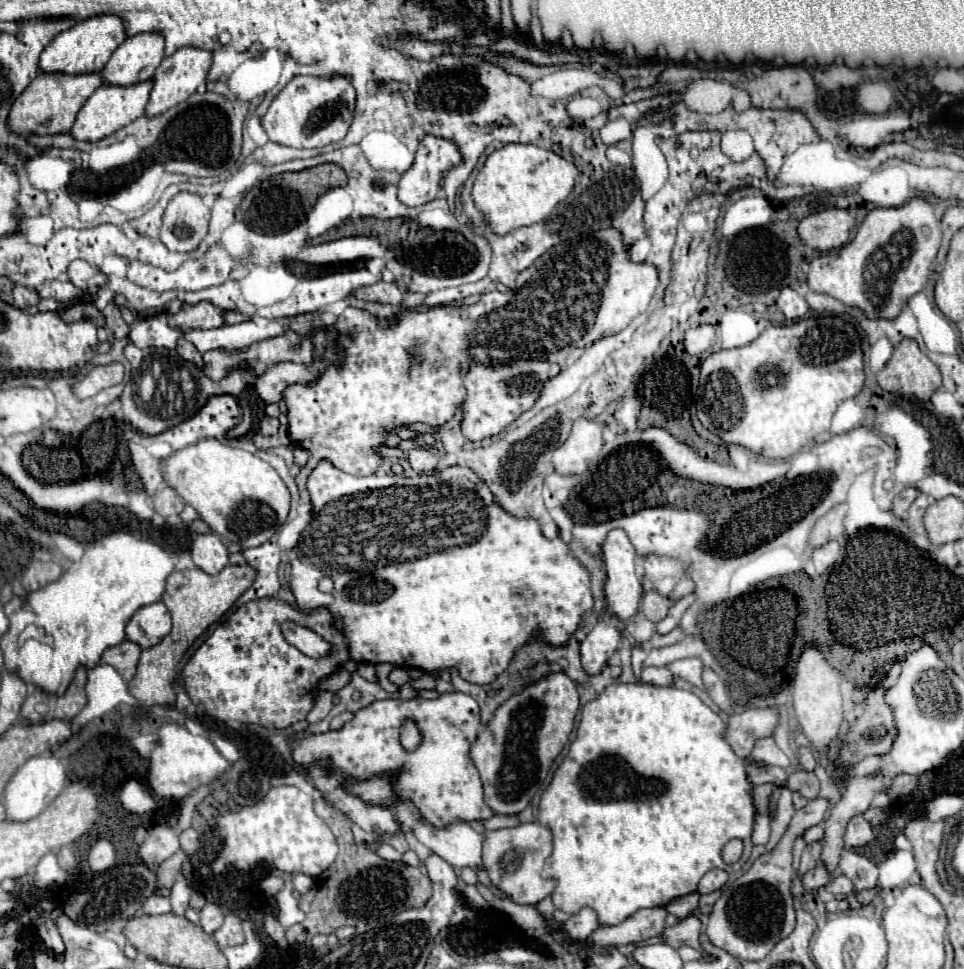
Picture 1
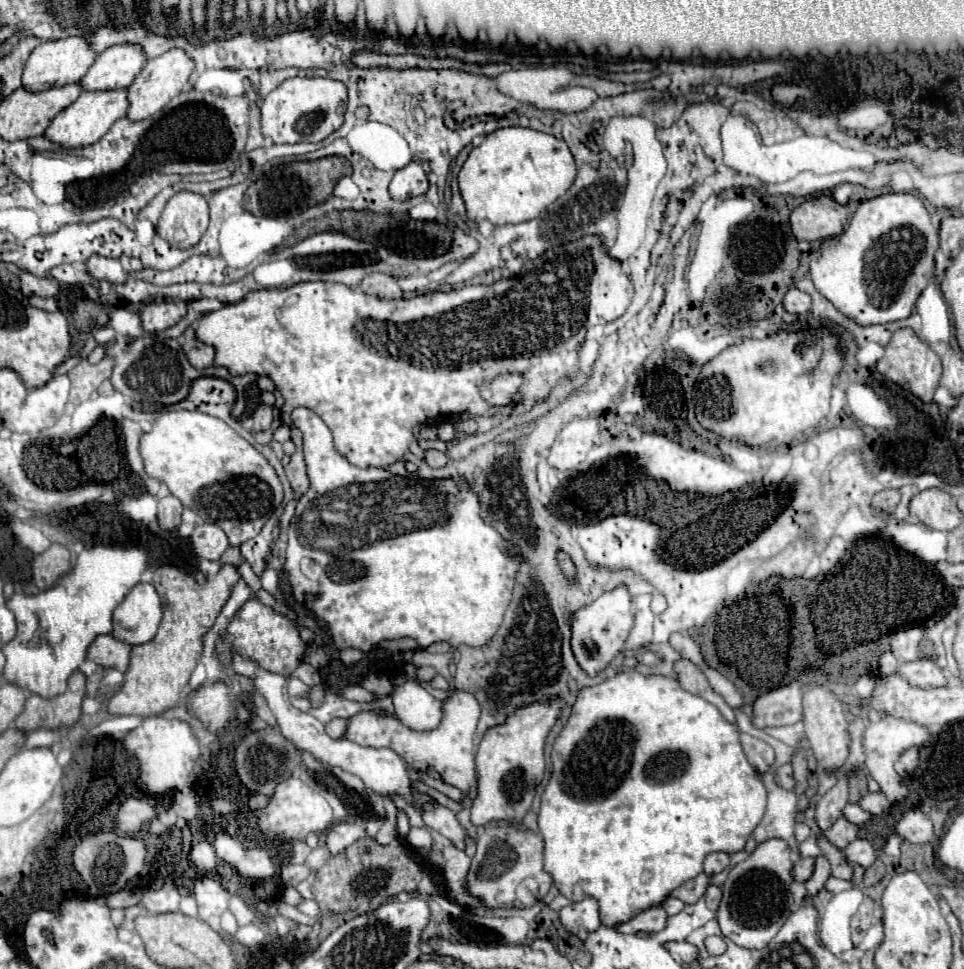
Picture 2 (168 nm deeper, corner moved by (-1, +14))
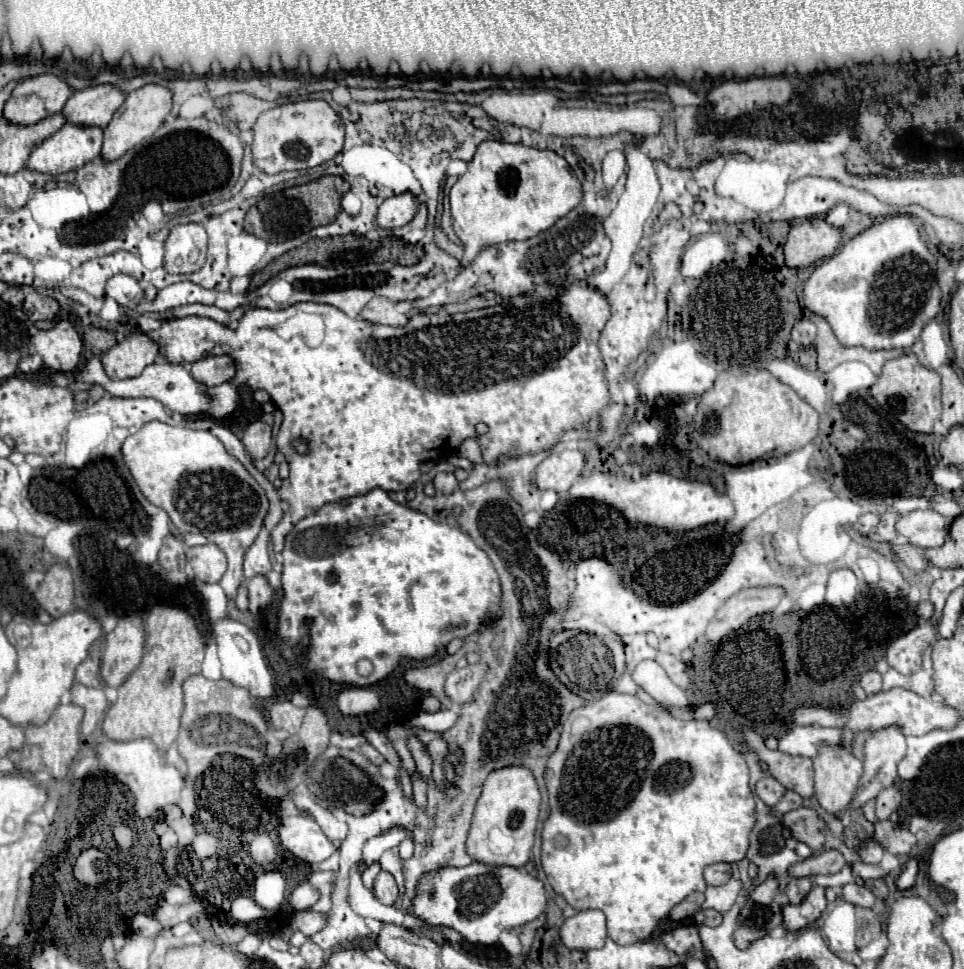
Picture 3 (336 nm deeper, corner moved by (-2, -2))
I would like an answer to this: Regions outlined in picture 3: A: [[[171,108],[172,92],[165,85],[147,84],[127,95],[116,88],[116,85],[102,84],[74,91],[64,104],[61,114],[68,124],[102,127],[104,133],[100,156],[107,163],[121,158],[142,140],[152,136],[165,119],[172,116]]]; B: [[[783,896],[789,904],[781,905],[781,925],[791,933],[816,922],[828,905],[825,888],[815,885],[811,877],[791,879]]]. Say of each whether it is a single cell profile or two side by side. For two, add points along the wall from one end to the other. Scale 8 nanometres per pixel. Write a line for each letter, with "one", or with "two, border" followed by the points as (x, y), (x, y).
A: two, border (126, 94), (123, 102), (115, 110), (103, 129)
B: two, border (814, 884), (798, 903), (789, 904)

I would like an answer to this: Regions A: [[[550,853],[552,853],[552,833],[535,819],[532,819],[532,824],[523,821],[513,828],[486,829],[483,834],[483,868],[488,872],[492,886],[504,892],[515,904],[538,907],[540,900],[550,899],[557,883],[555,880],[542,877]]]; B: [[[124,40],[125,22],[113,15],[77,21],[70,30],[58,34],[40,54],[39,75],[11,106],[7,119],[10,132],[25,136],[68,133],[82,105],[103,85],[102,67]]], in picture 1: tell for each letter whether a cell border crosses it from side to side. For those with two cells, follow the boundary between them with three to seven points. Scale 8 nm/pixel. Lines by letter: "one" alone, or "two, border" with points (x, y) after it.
A: one
B: two, border (39, 73), (65, 73), (69, 75), (91, 73), (94, 71), (99, 73)

